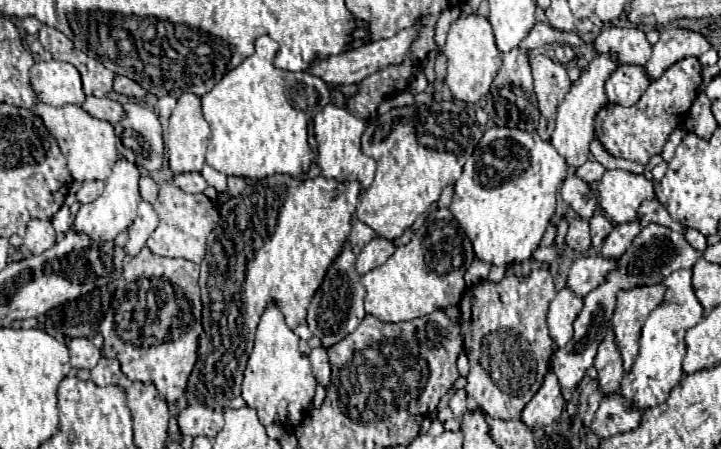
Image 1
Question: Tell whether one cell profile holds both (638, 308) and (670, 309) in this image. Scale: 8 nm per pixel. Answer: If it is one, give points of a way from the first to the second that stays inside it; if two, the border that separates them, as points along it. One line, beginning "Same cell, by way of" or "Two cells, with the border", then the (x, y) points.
Two cells, with the border (634, 363), (639, 353), (642, 327), (646, 319), (648, 319), (648, 315), (654, 309), (657, 309), (664, 300), (666, 286), (663, 282)

